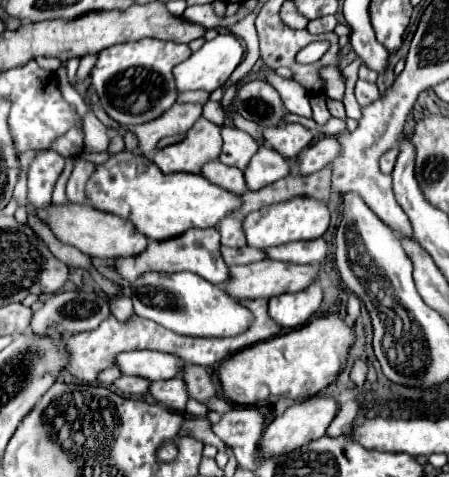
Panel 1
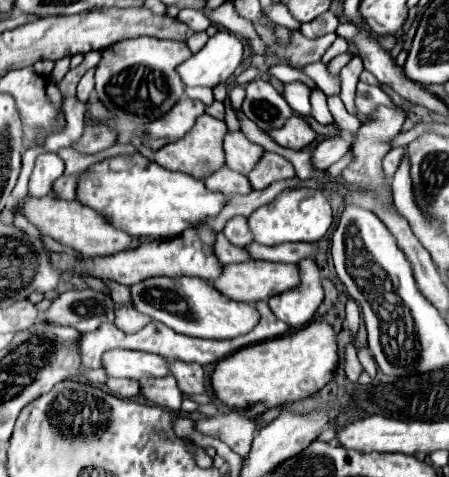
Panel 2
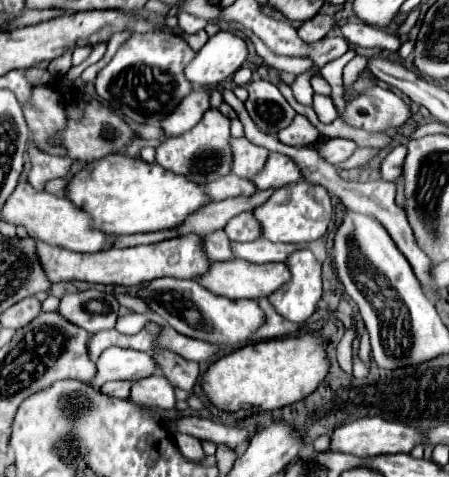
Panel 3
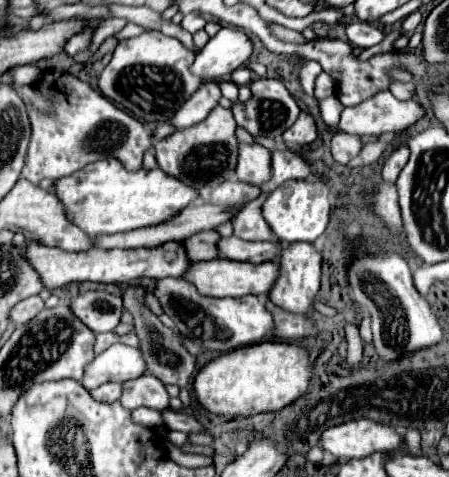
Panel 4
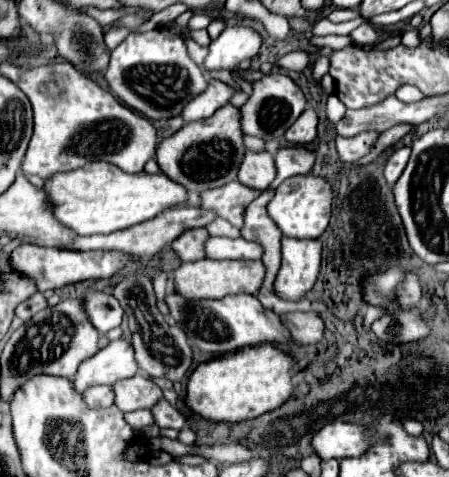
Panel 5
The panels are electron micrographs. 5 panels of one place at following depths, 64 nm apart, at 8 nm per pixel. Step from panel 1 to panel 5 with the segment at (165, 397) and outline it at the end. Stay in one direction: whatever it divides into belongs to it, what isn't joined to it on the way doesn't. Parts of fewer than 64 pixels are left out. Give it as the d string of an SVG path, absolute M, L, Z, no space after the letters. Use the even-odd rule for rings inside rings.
M134 374L132 378L118 380L112 384L114 404L122 412L138 410L138 408L152 408L158 398L162 398L162 390L142 374Z

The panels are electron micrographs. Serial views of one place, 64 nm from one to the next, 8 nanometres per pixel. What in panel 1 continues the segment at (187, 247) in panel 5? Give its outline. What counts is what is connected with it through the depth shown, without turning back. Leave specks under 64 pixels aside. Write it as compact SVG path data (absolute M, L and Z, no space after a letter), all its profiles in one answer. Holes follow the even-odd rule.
M220 246L220 254L224 258L224 262L228 266L234 264L250 264L250 262L258 262L264 260L266 254L262 250L256 250L252 246L244 246L244 248L228 248L228 246Z

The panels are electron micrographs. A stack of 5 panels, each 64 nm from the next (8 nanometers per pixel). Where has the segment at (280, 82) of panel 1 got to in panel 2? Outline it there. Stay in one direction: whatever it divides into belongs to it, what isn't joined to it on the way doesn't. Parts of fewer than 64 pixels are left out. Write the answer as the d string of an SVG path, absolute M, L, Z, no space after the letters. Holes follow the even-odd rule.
M292 82L292 84L286 84L286 102L290 104L290 108L300 114L300 116L306 116L310 114L310 88L304 84L304 82Z

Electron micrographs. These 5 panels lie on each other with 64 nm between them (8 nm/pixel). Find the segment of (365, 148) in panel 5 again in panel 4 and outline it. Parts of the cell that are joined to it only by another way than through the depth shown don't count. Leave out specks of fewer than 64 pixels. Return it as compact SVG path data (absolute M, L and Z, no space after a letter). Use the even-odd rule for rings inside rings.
M334 134L332 138L332 156L338 164L348 164L354 156L360 154L364 142L358 136L348 134Z

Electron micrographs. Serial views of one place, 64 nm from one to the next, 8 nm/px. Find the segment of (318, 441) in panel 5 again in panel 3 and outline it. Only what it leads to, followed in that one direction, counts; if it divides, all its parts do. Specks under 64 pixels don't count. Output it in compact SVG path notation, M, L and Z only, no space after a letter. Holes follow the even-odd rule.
M358 418L358 420L352 420L348 424L342 424L340 428L336 428L332 432L330 450L360 456L360 458L370 458L370 456L380 456L380 454L410 452L422 440L424 440L424 436L416 428L408 428L404 424L388 422L384 418Z

